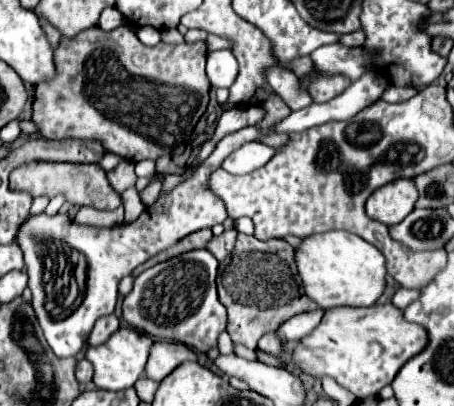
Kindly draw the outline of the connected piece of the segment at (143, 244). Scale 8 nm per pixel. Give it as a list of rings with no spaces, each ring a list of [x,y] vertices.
[[[244,127],[238,133],[230,133],[230,135],[222,137],[218,141],[216,149],[202,163],[198,163],[194,167],[186,165],[182,169],[182,175],[186,175],[186,179],[180,185],[176,185],[168,193],[162,193],[158,197],[158,201],[154,205],[146,207],[142,211],[142,215],[132,223],[122,223],[122,225],[114,225],[114,227],[92,227],[92,225],[76,223],[66,213],[56,213],[56,215],[38,213],[38,215],[30,215],[20,225],[18,235],[16,235],[16,243],[20,245],[22,253],[24,253],[24,265],[26,265],[26,273],[28,273],[28,287],[32,291],[32,309],[36,313],[36,319],[38,319],[38,323],[44,331],[44,337],[46,337],[50,349],[54,351],[54,355],[74,357],[78,351],[84,349],[86,339],[88,339],[96,319],[102,317],[102,315],[110,315],[114,311],[116,299],[118,299],[120,279],[130,275],[140,263],[144,263],[150,257],[158,255],[160,251],[176,245],[182,237],[186,237],[194,231],[214,227],[216,223],[224,223],[228,213],[226,213],[224,203],[220,203],[220,199],[208,187],[210,175],[220,169],[222,161],[234,149],[238,149],[246,141],[256,141],[258,137],[262,137],[262,135],[254,127]]]

